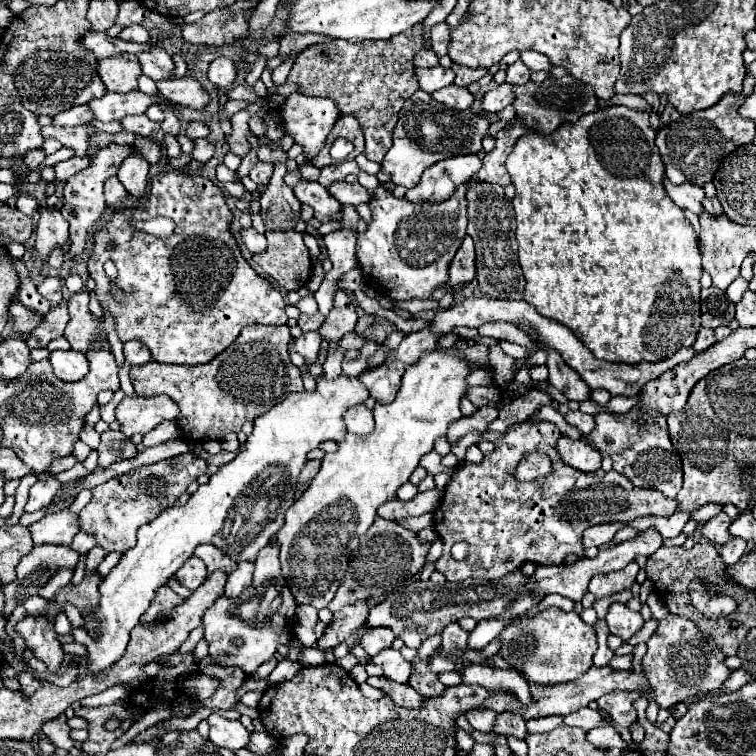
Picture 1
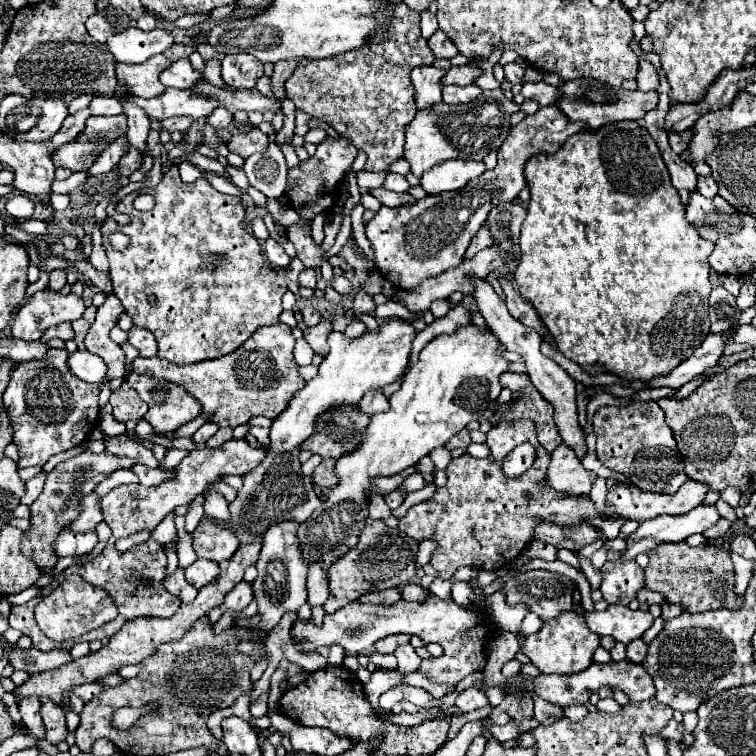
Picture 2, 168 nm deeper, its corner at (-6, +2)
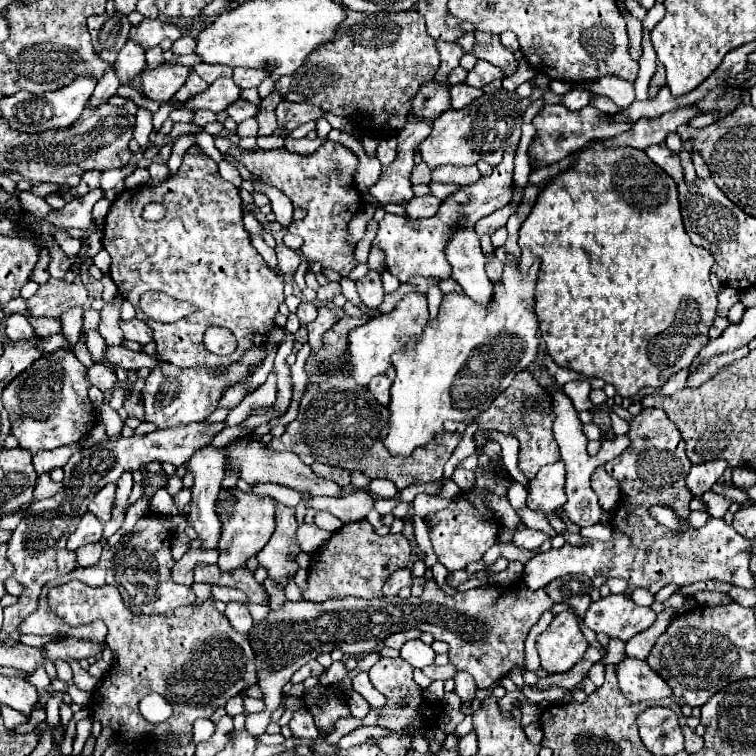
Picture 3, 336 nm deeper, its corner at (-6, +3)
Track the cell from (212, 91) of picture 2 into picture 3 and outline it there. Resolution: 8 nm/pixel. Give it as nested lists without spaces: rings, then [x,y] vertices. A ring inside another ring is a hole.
[[[282,101],[276,109],[276,121],[278,127],[284,127],[286,131],[292,131],[308,121],[314,121],[318,117],[322,117],[322,109],[316,105],[306,105],[306,103],[290,103],[290,101]]]

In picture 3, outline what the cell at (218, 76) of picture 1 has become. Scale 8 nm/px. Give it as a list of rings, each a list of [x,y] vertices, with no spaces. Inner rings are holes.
[[[234,67],[232,79],[240,89],[248,89],[248,87],[258,87],[260,81],[266,77],[268,73],[264,73],[262,69],[246,69],[246,67]]]

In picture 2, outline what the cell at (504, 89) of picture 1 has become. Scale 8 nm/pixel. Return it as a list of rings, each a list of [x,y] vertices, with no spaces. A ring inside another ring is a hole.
[[[528,82],[528,84],[524,84],[522,94],[524,94],[524,98],[538,100],[540,106],[552,106],[562,98],[560,90],[556,86],[548,86],[546,82],[538,82],[538,84]]]

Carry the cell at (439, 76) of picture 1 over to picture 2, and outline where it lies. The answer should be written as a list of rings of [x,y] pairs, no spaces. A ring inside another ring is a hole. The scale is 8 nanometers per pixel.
[[[466,64],[466,66],[452,66],[446,76],[442,78],[442,82],[448,84],[456,84],[456,86],[470,86],[478,76],[482,76],[482,68],[474,66],[474,64]]]

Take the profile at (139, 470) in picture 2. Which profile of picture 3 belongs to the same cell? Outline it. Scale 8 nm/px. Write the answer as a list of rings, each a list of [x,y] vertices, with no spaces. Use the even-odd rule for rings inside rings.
[[[204,447],[200,451],[196,451],[186,463],[184,467],[188,471],[192,471],[194,475],[194,485],[192,485],[192,501],[190,501],[190,515],[188,515],[188,523],[196,529],[198,539],[202,541],[200,549],[216,549],[220,535],[222,535],[222,521],[216,513],[216,501],[218,501],[218,493],[220,493],[220,483],[226,475],[226,457],[222,449],[214,449],[214,447]]]

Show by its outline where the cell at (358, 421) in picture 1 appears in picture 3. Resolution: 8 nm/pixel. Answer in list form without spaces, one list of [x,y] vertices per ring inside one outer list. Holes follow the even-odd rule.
[[[380,375],[380,377],[374,377],[372,381],[370,381],[370,385],[368,385],[368,391],[376,397],[376,401],[380,403],[380,405],[388,405],[388,401],[390,401],[390,381],[388,381],[388,377],[386,375]]]

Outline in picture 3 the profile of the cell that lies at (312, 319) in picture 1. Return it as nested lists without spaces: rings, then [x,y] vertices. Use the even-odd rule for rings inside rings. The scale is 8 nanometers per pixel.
[[[302,301],[300,303],[300,307],[298,307],[298,311],[296,311],[296,315],[298,315],[298,319],[300,319],[300,323],[302,325],[308,325],[314,317],[316,317],[316,303],[308,303],[308,301]]]

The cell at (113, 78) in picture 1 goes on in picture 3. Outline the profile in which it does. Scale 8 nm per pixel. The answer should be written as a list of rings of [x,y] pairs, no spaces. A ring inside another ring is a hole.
[[[160,63],[154,69],[144,67],[140,73],[142,91],[150,99],[158,103],[166,103],[174,97],[174,93],[186,81],[188,71],[190,69],[184,65],[170,65],[170,63]]]

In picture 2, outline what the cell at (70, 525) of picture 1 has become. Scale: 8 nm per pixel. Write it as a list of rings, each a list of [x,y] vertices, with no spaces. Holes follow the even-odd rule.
[[[88,494],[82,500],[82,514],[78,516],[78,520],[74,520],[70,524],[72,530],[76,532],[86,532],[86,530],[94,530],[98,522],[102,522],[102,510],[100,510],[100,496],[98,494]]]

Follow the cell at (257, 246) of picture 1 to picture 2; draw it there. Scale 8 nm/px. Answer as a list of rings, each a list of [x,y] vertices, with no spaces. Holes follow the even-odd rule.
[[[268,238],[268,240],[264,242],[264,254],[266,254],[266,258],[268,258],[272,264],[276,264],[278,268],[288,268],[288,262],[290,262],[288,254],[286,254],[284,248],[282,248],[278,242],[274,242],[272,238]]]

